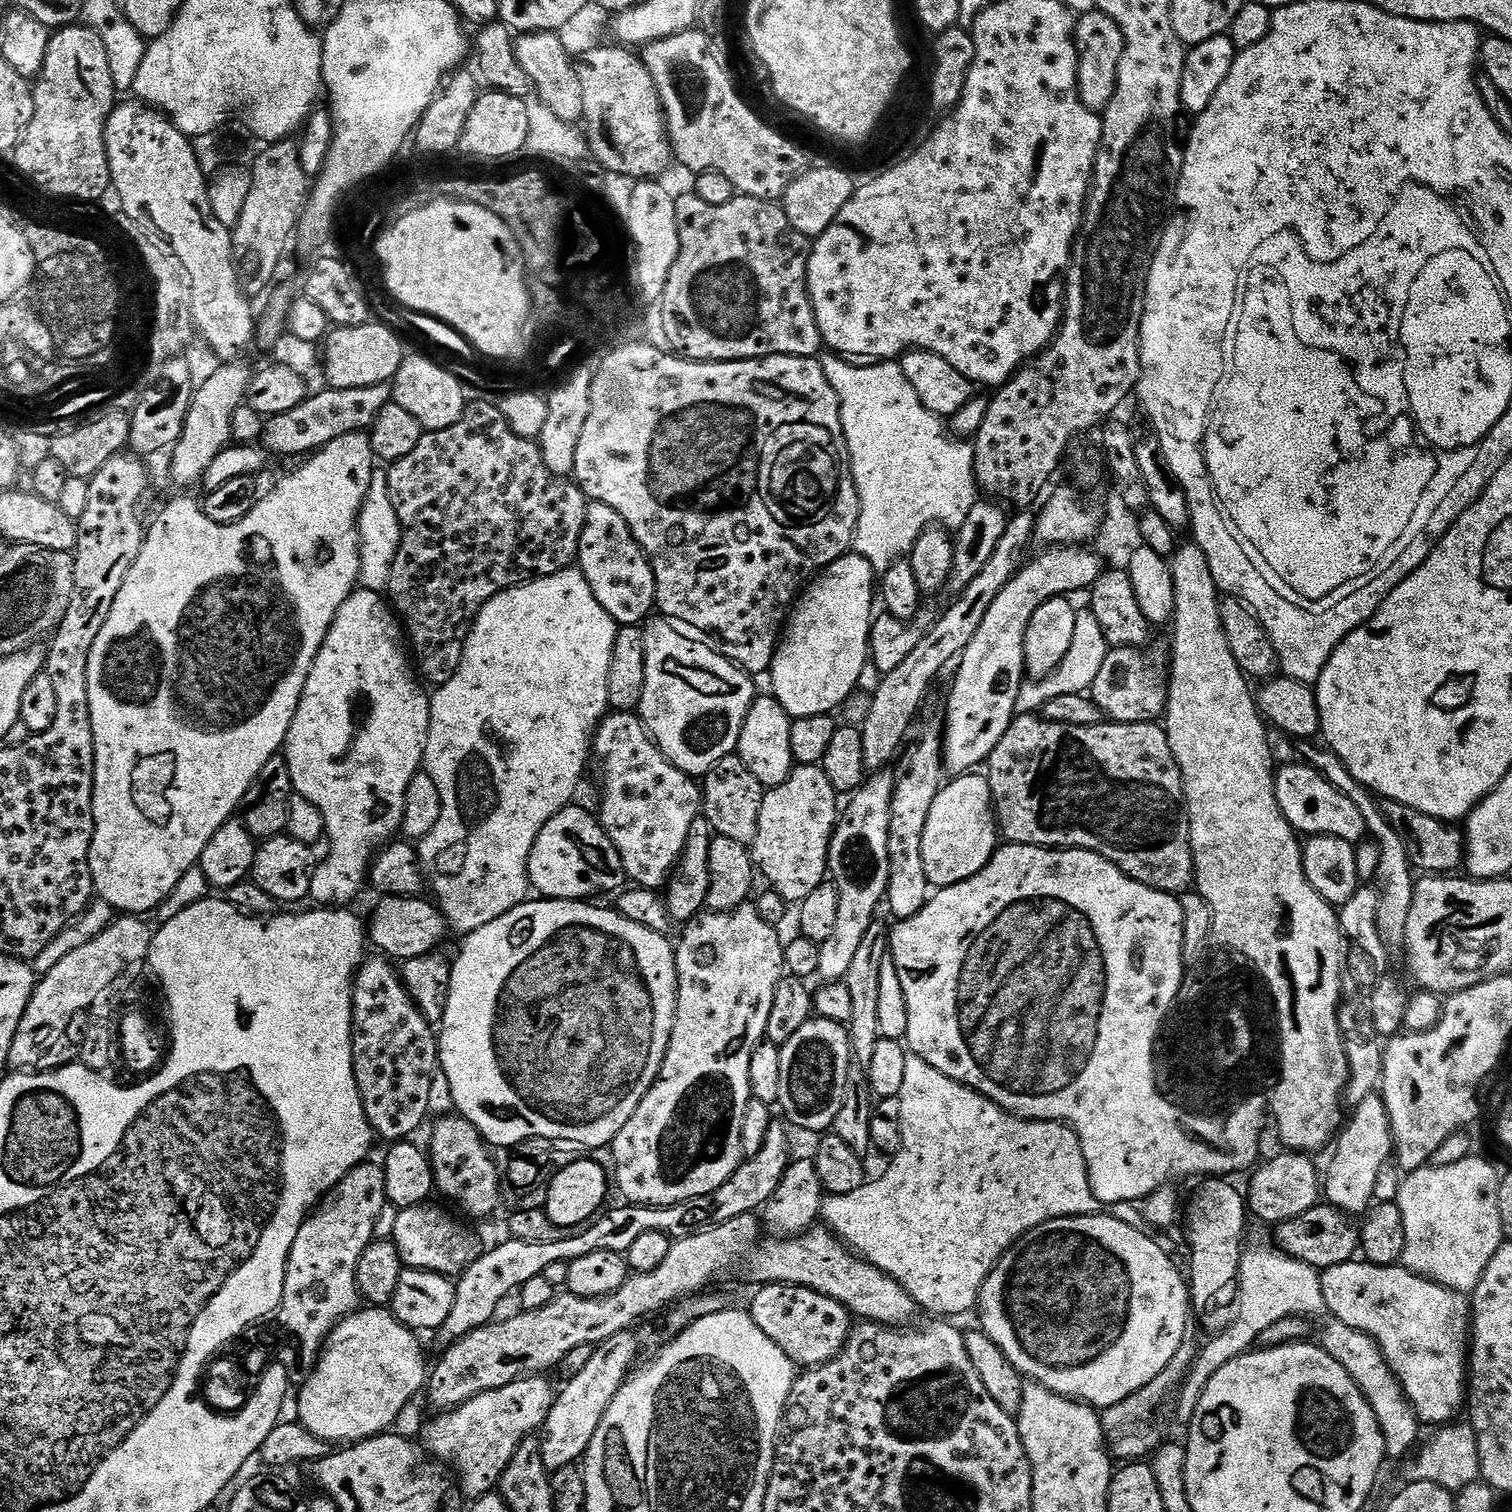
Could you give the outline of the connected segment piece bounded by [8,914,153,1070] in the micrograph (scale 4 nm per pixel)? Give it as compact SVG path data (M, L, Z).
M124 914L113 919L112 925L102 934L98 934L98 938L66 954L66 958L62 958L62 962L58 962L54 970L39 977L36 989L26 1006L26 1014L22 1014L18 1030L14 1034L14 1042L10 1045L9 1069L35 1069L39 1065L36 1063L51 1048L59 1046L60 1039L67 1034L72 1019L79 1012L86 1011L96 999L99 1001L129 969L147 958L153 929L147 928L140 920L143 919L136 914Z

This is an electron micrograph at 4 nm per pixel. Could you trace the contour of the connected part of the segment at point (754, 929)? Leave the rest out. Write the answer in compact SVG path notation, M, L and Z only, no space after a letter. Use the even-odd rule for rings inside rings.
M752 902L739 904L732 912L709 912L707 910L701 912L696 919L688 921L683 929L684 937L681 938L680 944L678 940L675 945L676 1021L674 1030L670 1034L670 1046L666 1050L666 1058L660 1067L660 1079L652 1083L651 1090L642 1098L638 1110L634 1110L630 1122L626 1122L626 1126L622 1126L622 1130L618 1130L618 1134L610 1145L617 1166L614 1184L615 1187L616 1184L620 1187L620 1192L625 1196L628 1204L649 1204L652 1208L661 1208L705 1196L726 1183L740 1169L740 1165L745 1159L742 1150L742 1118L746 1118L746 1106L754 1099L750 1086L750 1058L757 1044L765 1039L766 1022L770 1022L770 1006L774 1006L774 990L786 972L785 945L782 941L780 942L779 934L760 917L760 912L754 904Z

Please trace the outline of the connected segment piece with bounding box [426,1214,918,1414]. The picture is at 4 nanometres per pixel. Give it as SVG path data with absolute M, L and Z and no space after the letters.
M742 1214L738 1218L730 1218L730 1222L722 1222L722 1226L714 1226L714 1230L706 1230L706 1234L694 1234L694 1238L673 1240L670 1254L666 1254L665 1260L656 1269L629 1275L628 1280L622 1282L618 1290L614 1290L614 1294L606 1294L602 1298L582 1298L571 1294L560 1294L564 1296L557 1295L549 1304L542 1306L542 1310L533 1312L520 1310L517 1311L517 1316L512 1316L509 1320L502 1321L501 1319L499 1322L487 1324L466 1334L461 1340L447 1345L443 1349L444 1357L437 1364L431 1365L426 1385L429 1406L436 1414L448 1412L486 1390L498 1390L524 1376L551 1373L551 1368L555 1364L562 1363L571 1352L576 1352L579 1348L591 1349L593 1346L605 1344L607 1340L614 1338L614 1334L622 1334L635 1329L637 1327L635 1324L639 1320L644 1320L647 1316L654 1315L655 1312L662 1311L663 1313L665 1309L677 1302L682 1302L703 1290L711 1289L708 1287L723 1276L737 1276L740 1280L749 1280L752 1286L793 1284L795 1288L809 1288L826 1298L834 1298L834 1302L848 1309L853 1317L864 1322L883 1324L885 1328L903 1329L913 1323L911 1320L915 1318L916 1312L918 1313L918 1305L912 1301L912 1295L885 1272L849 1251L827 1227L813 1226L802 1235L791 1238L760 1240L760 1236L762 1237L762 1220L759 1215Z

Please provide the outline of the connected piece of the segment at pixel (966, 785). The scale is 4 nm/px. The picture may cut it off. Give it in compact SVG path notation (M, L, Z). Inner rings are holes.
M965 774L949 779L930 806L930 818L926 818L922 834L922 866L929 885L950 890L971 876L981 875L997 847L998 825L987 775Z

